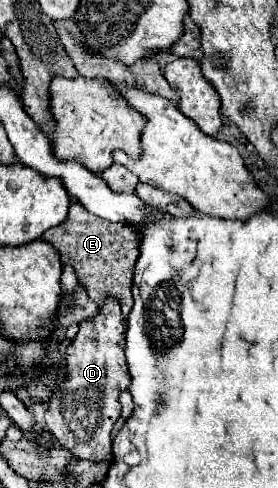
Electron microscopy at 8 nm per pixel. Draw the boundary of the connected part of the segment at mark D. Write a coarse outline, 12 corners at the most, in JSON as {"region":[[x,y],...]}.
{"region":[[121,306],[79,324],[47,430],[77,460],[113,460],[131,378]]}

